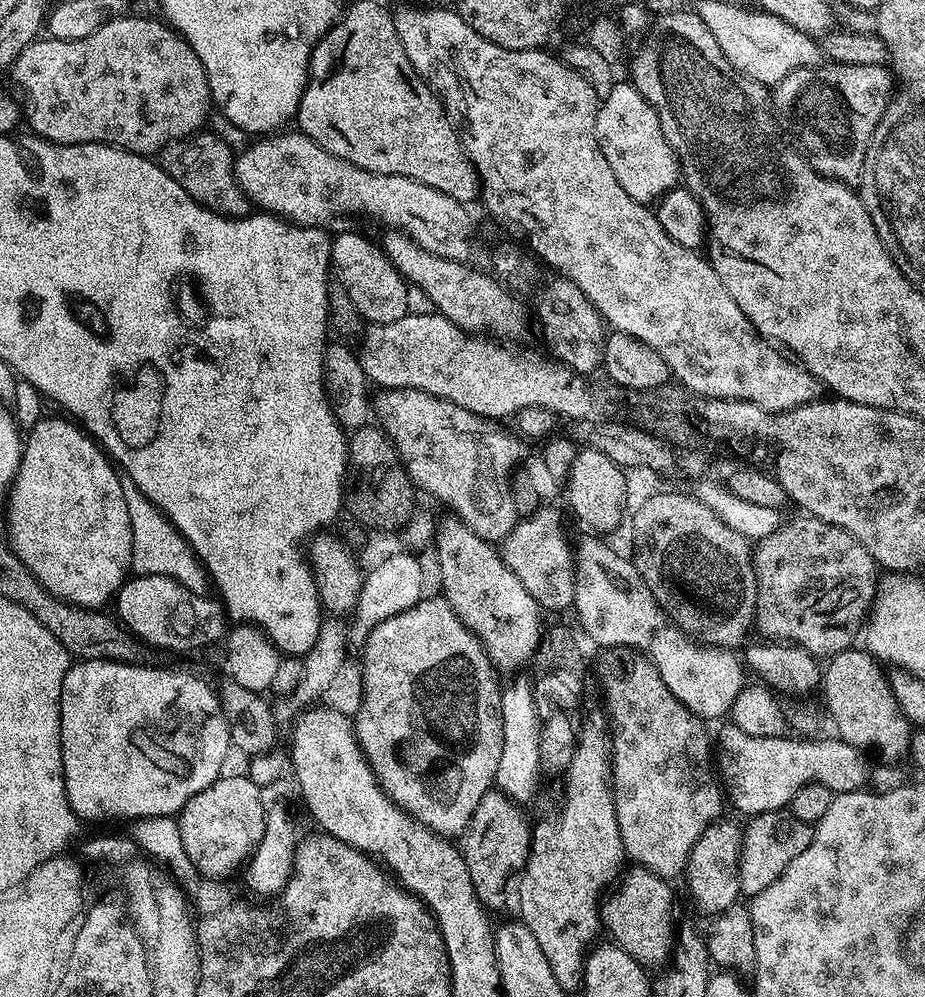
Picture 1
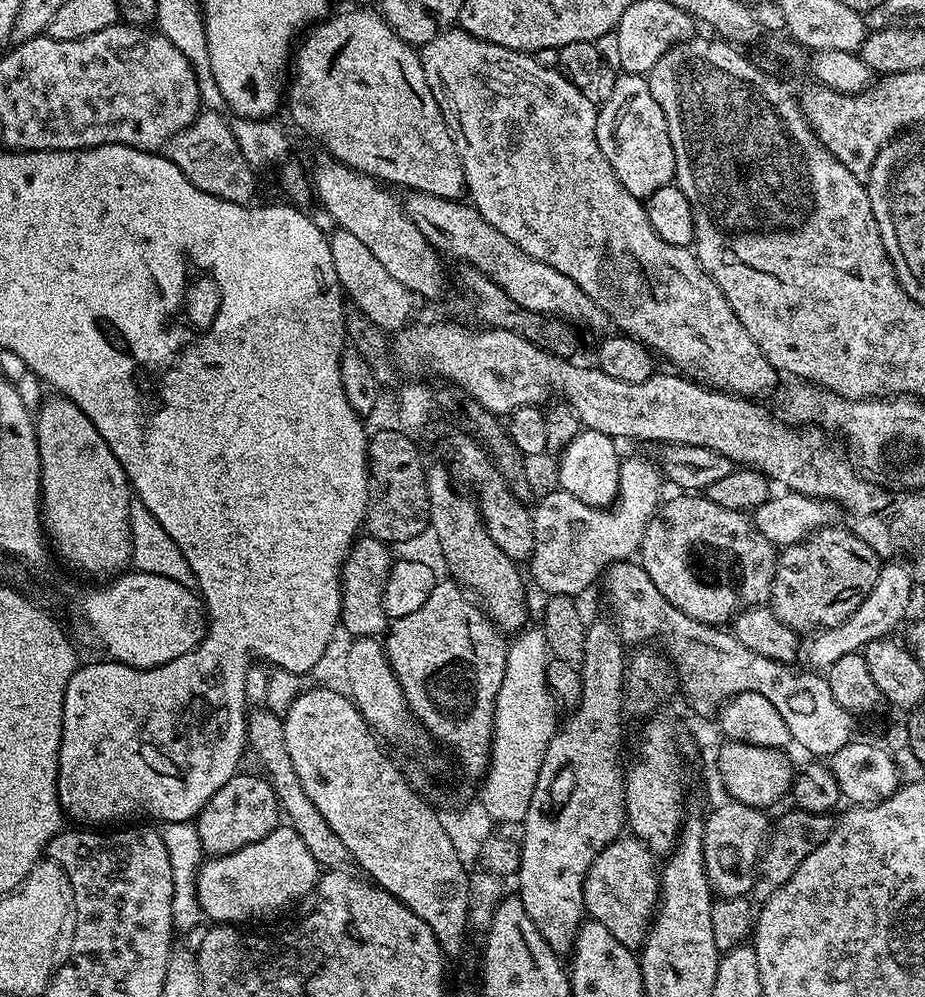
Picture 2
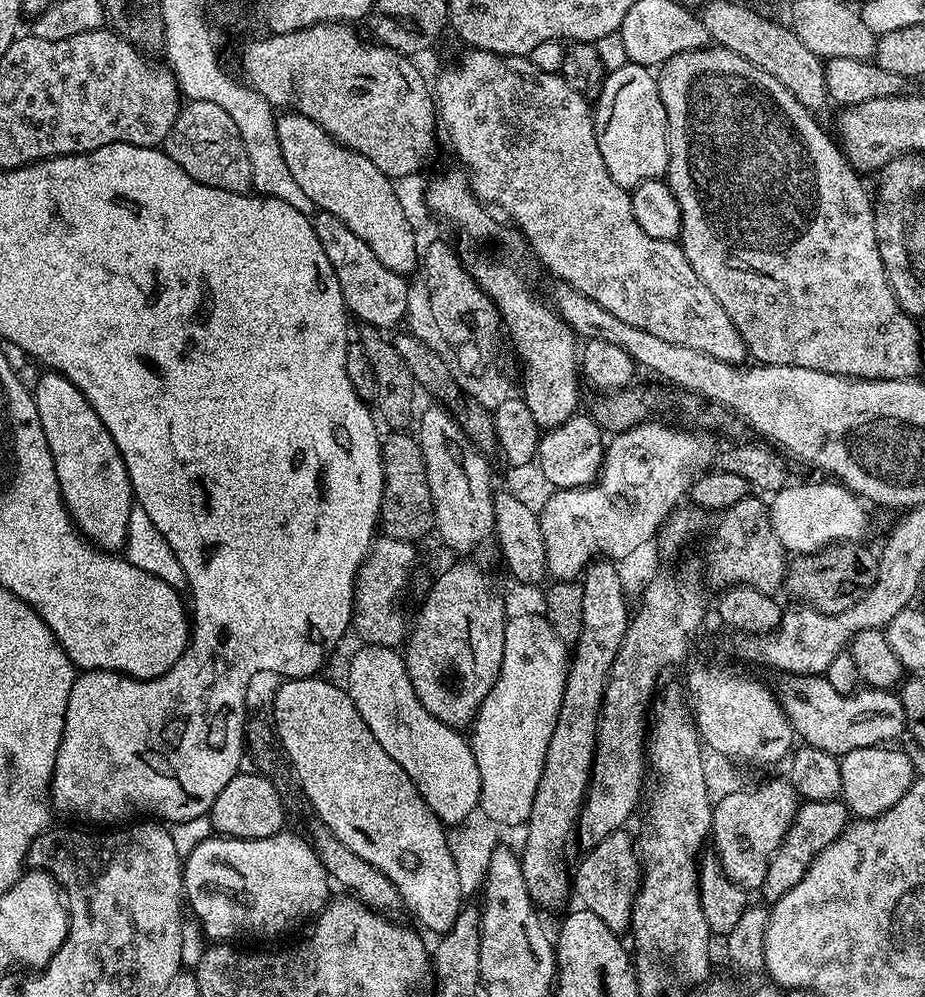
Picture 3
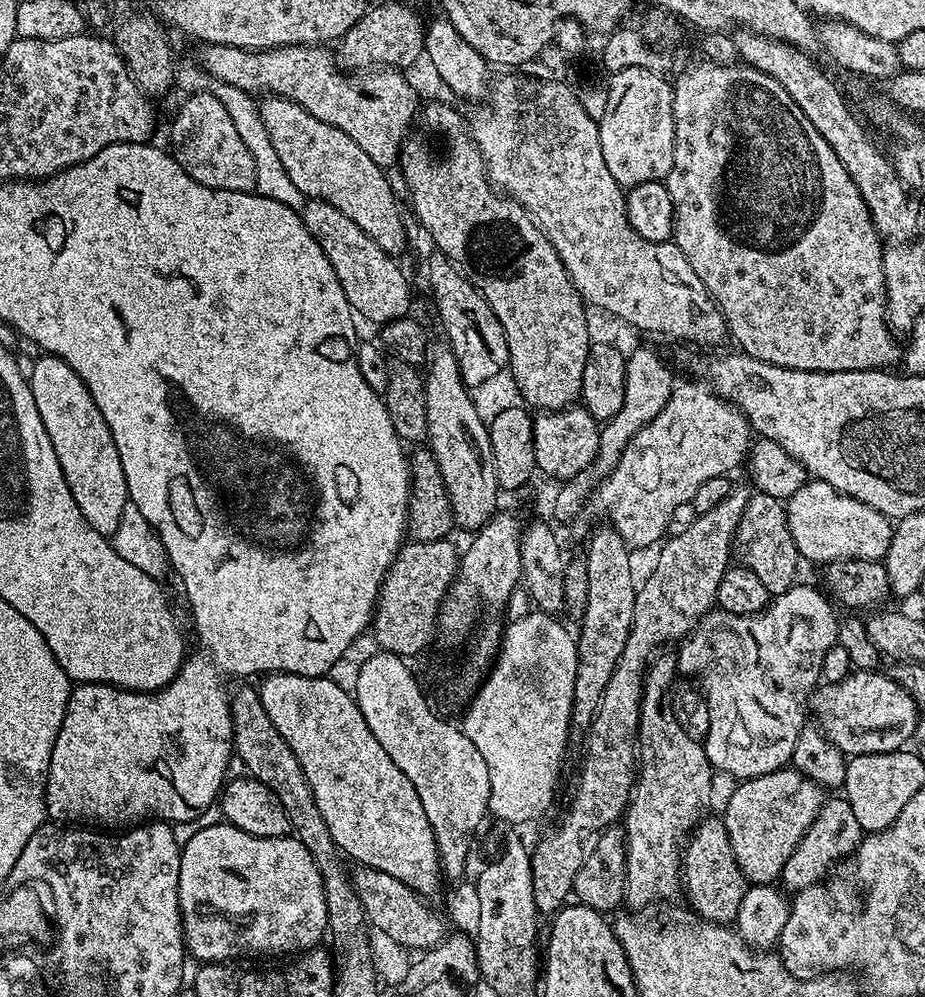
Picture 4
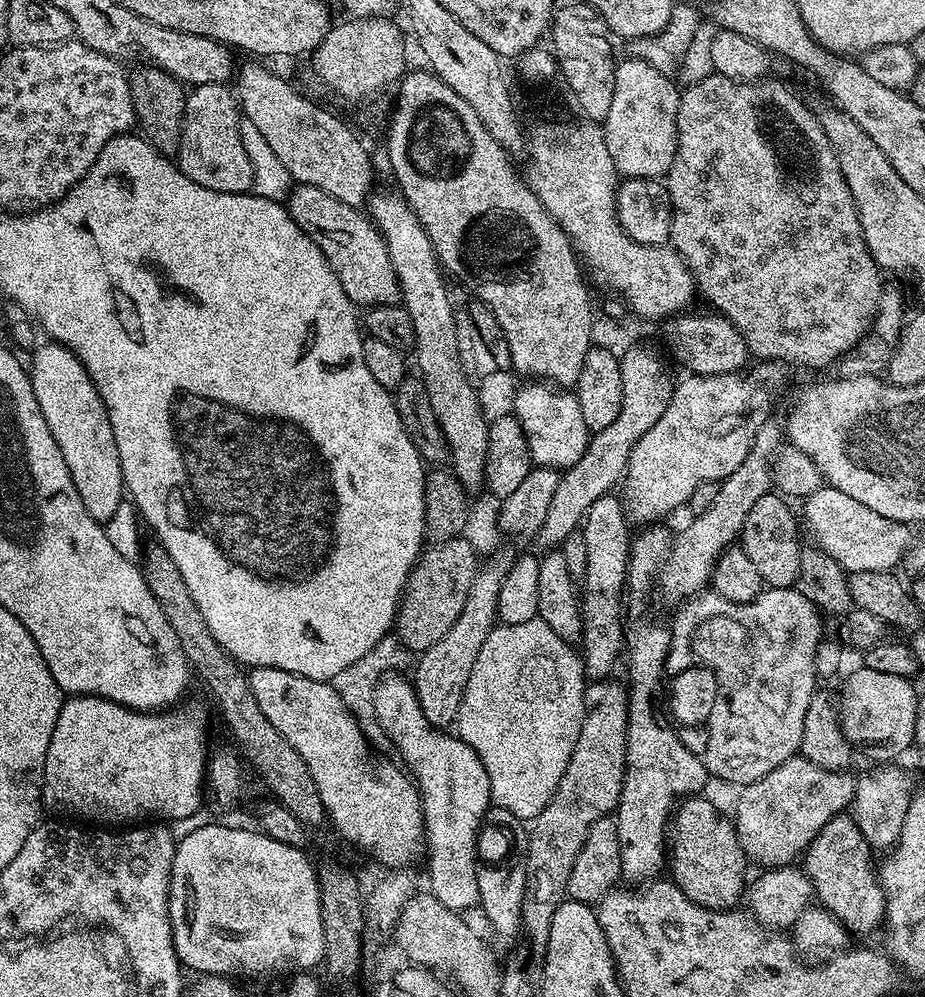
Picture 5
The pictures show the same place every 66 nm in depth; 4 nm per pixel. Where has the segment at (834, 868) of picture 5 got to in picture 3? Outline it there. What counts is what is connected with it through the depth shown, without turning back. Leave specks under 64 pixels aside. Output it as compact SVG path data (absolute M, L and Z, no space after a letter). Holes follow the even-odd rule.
M843 799L834 800L809 800L801 803L796 812L796 817L792 819L788 833L784 836L784 841L778 846L778 850L772 856L770 866L766 870L766 878L759 888L759 895L764 895L768 902L774 902L786 894L806 874L806 870L830 842L842 835L850 823L850 813L847 804Z

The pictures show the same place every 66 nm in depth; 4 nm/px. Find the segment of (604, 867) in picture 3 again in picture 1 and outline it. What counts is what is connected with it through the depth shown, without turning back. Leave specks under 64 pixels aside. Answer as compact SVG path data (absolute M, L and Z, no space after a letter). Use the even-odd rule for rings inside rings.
M632 866L632 869L626 872L619 877L615 887L603 897L600 905L600 923L603 931L612 935L609 936L611 943L626 950L626 954L630 954L630 958L634 958L639 964L663 965L674 950L672 888L668 885L671 883L643 866Z

